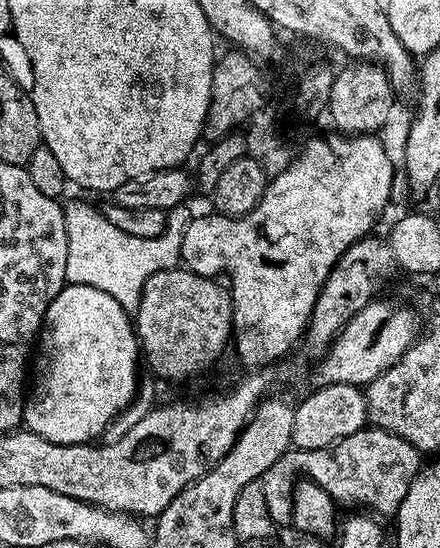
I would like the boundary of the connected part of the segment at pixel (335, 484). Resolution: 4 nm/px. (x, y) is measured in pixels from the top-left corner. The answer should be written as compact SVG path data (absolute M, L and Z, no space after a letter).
M375 425L338 441L333 447L322 449L318 459L324 470L322 482L326 493L330 493L337 504L353 503L356 506L353 508L371 509L380 517L395 516L410 485L422 470L422 453L418 448Z

